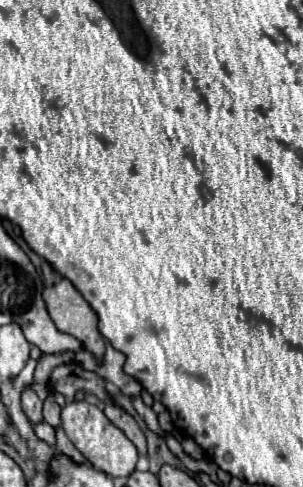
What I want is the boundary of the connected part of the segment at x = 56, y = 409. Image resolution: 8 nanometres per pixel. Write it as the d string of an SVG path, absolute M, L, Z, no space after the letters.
M50 393L44 401L44 421L50 423L52 427L56 427L60 423L60 405L54 401L54 393Z

